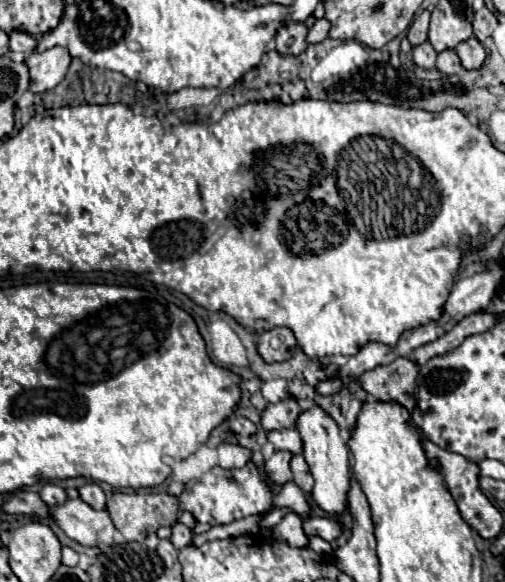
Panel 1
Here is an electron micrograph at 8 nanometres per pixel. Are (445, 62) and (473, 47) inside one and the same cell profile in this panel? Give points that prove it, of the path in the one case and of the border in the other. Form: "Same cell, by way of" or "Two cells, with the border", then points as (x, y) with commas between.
Two cells, with the border (455, 49), (455, 52), (459, 55), (461, 64), (463, 65), (464, 72)

